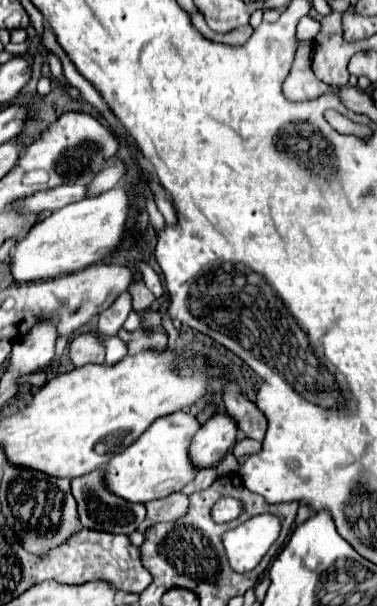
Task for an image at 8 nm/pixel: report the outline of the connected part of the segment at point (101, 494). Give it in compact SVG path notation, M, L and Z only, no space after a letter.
M92 471L84 477L72 479L72 495L76 497L76 503L78 503L78 515L80 515L82 527L86 529L130 535L132 531L138 529L138 525L144 521L144 515L146 515L146 509L142 503L128 503L106 491L102 481L102 471Z

